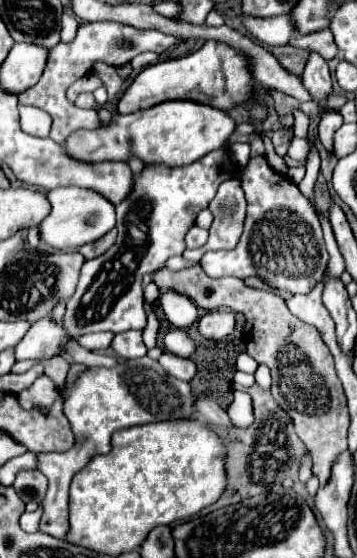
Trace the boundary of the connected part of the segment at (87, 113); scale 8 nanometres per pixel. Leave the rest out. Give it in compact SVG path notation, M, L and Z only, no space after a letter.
M101 21L101 23L81 23L77 37L73 39L73 43L59 43L49 51L49 61L45 65L45 71L39 79L37 85L33 85L31 89L23 91L19 95L19 103L21 105L33 105L39 107L43 111L47 111L53 119L53 127L49 137L53 141L57 141L59 145L65 143L65 139L69 137L69 133L73 133L75 129L95 129L100 124L100 119L94 109L81 109L79 107L67 107L67 89L83 75L87 75L93 67L93 63L97 59L103 59L109 65L125 65L129 63L135 55L143 53L143 51L153 51L153 53L163 53L169 45L179 43L181 39L171 37L171 35L163 35L159 31L141 31L135 29L131 25L123 25L117 21Z

